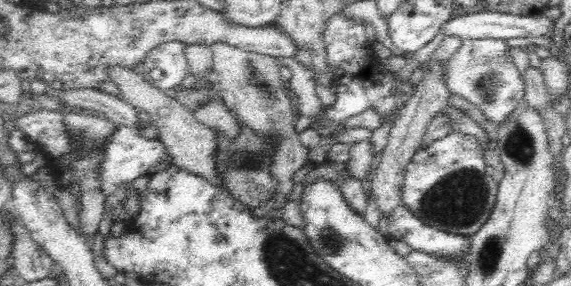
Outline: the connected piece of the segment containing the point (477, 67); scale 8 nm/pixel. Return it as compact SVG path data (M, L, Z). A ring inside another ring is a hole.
M490 38L462 40L459 48L446 65L447 88L476 105L486 115L486 119L497 126L500 121L504 121L504 117L510 116L510 112L525 97L525 82L509 55L510 48L504 40Z

